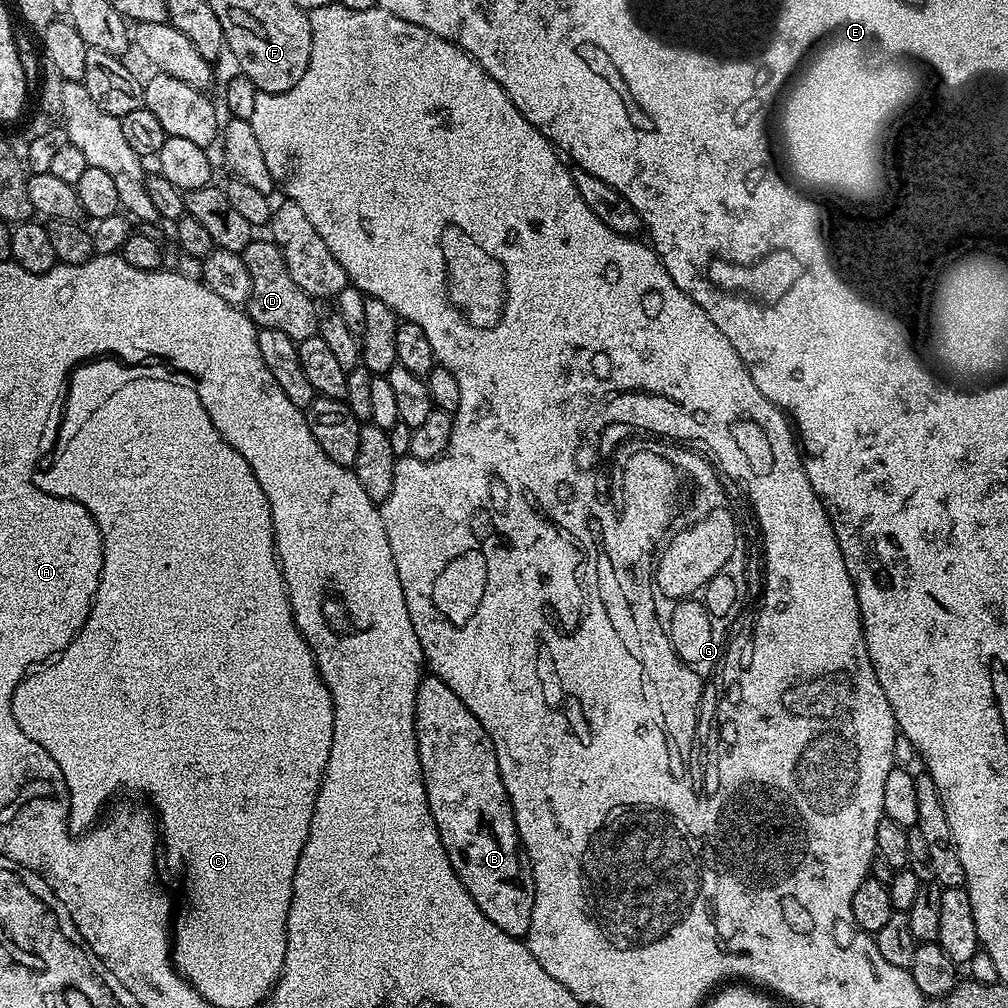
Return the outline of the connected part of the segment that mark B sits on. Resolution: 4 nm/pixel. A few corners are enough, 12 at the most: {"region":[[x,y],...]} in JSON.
{"region":[[416,687],[428,809],[498,930],[527,937],[534,878],[482,722]]}

